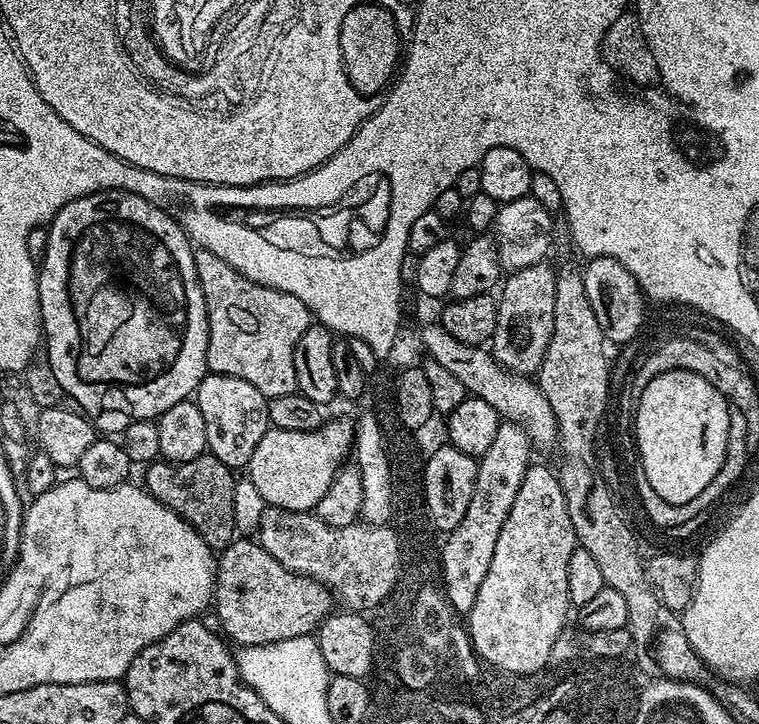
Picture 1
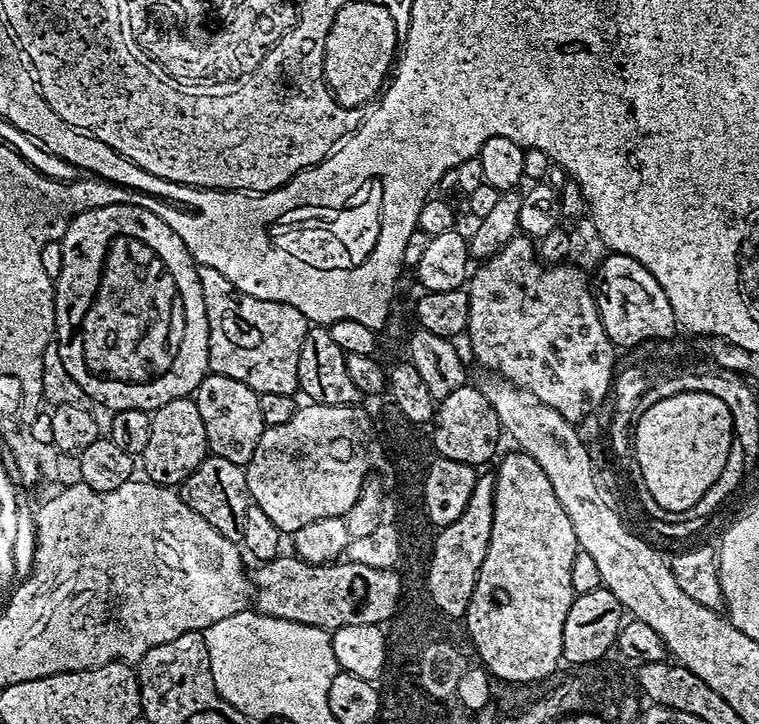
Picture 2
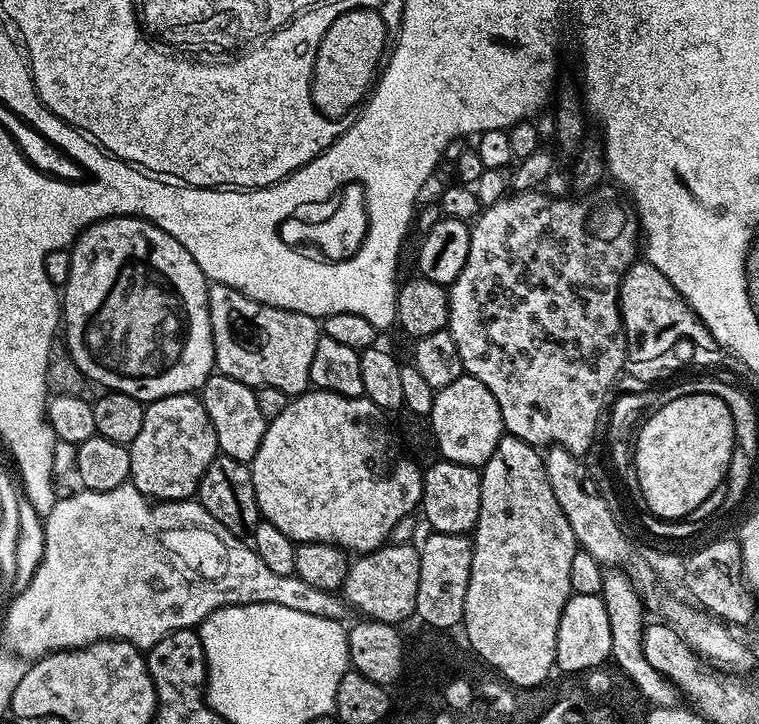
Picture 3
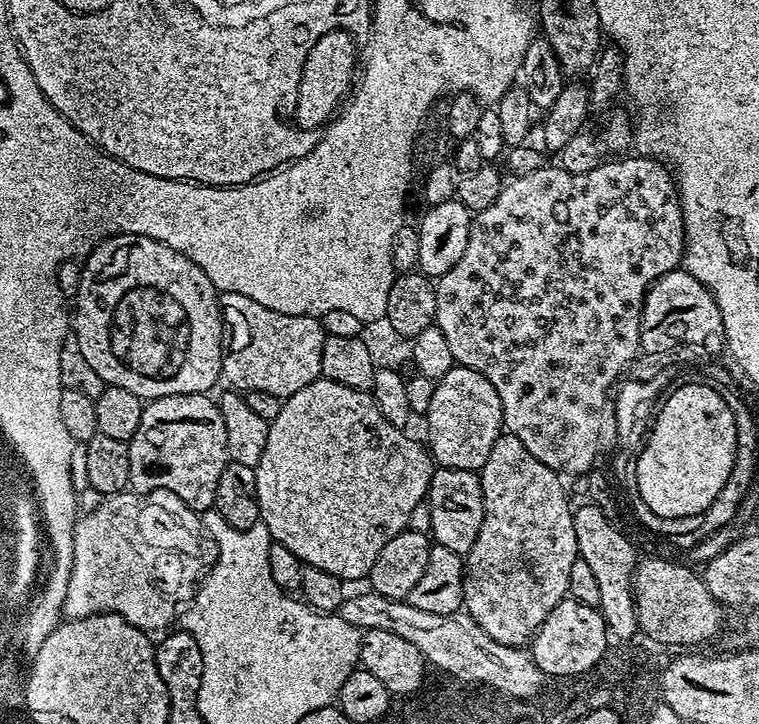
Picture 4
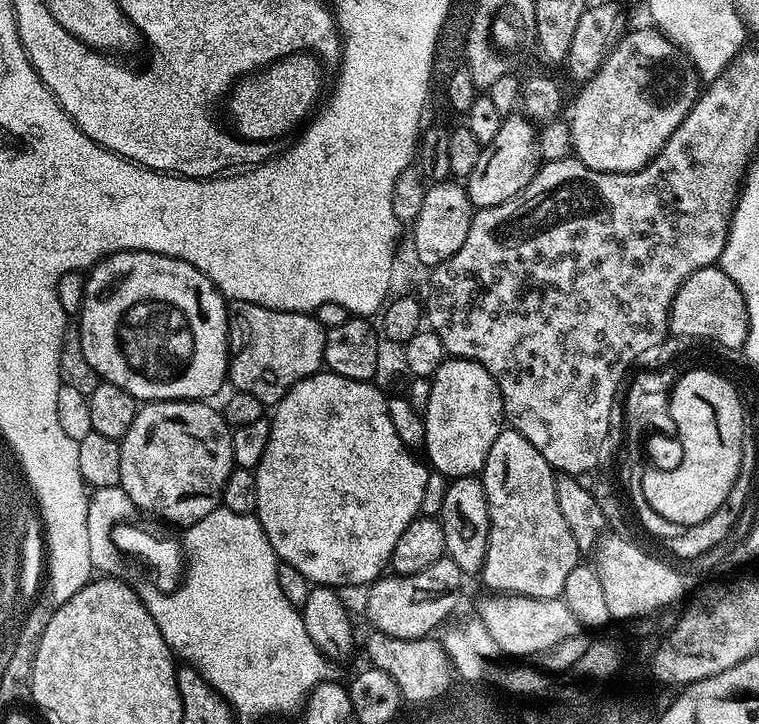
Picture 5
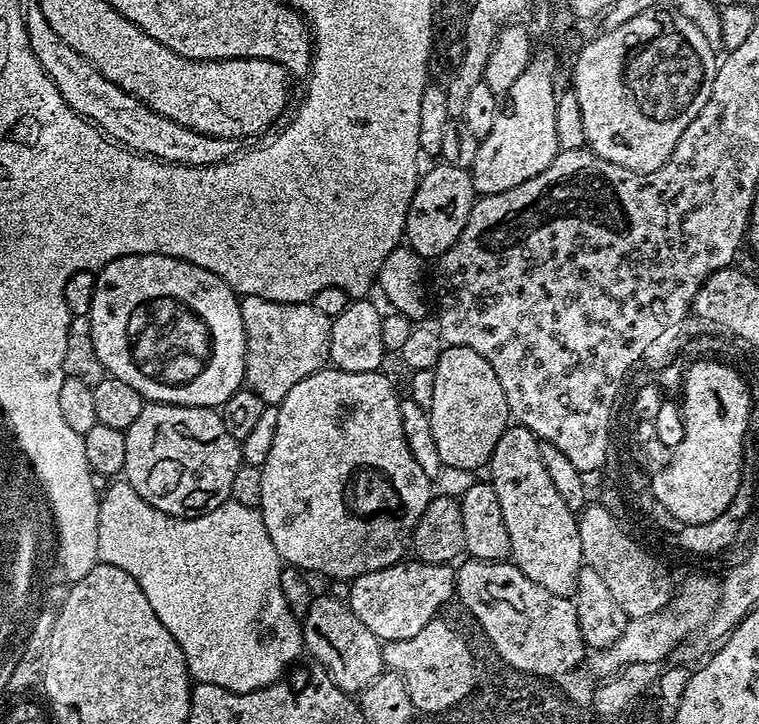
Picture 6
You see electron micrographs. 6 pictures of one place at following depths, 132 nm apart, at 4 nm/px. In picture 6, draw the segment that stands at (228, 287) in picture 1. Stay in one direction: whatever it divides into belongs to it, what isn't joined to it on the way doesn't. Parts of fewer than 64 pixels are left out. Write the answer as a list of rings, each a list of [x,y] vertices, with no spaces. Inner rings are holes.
[[[240,296],[239,301],[244,327],[244,384],[264,405],[279,406],[302,378],[329,363],[331,319],[318,314],[310,302],[287,304],[257,296]]]

